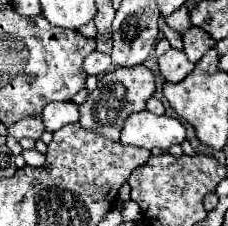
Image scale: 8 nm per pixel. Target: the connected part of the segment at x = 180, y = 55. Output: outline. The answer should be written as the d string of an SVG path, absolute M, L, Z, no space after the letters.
M175 48L167 50L163 56L159 56L159 72L169 82L183 80L195 66L187 60L185 52L179 52Z

